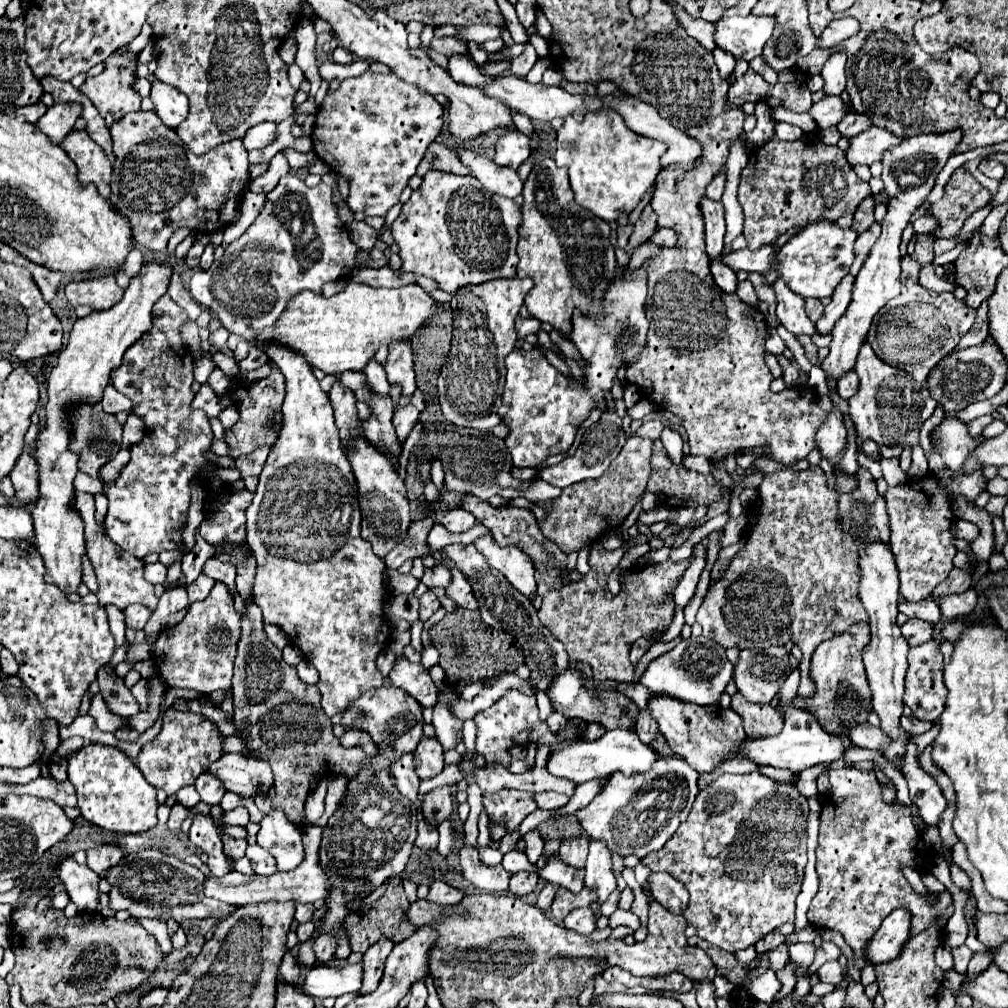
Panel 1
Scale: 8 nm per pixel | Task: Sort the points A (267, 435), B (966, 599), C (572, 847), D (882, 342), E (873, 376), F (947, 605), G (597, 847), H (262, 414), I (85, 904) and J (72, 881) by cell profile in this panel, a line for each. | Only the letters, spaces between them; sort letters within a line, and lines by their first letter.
A H
B F
C
D
E
G
I J

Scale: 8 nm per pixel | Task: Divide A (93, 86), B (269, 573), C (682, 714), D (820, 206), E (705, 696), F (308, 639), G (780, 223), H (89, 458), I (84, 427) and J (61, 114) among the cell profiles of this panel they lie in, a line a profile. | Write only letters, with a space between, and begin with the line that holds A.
A
B F
C
D G
E
H I
J

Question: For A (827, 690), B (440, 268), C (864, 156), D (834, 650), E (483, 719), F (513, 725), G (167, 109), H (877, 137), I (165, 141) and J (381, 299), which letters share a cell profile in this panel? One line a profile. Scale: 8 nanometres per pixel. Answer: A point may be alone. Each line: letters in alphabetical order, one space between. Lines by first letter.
A D
B
C H
E F
G
I
J

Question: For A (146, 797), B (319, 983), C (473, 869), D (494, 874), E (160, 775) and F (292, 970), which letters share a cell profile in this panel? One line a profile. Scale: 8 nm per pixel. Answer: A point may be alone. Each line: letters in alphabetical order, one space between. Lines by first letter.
A
B
C D
E
F

